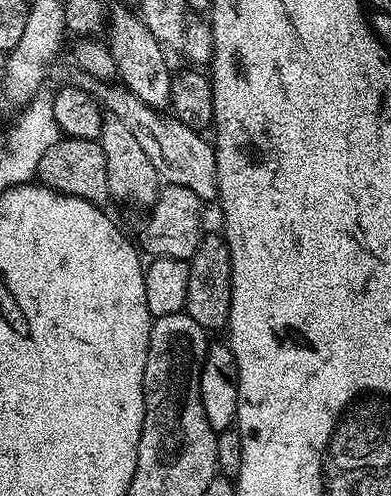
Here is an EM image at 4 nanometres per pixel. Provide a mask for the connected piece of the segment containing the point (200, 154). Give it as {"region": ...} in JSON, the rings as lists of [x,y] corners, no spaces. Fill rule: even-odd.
{"region":[[[78,68],[72,71],[70,85],[90,94],[110,117],[123,121],[125,128],[129,128],[130,134],[137,139],[137,144],[141,144],[145,156],[153,160],[153,168],[157,168],[164,183],[189,188],[202,200],[214,199],[218,195],[215,148],[208,139],[207,142],[203,139],[204,135],[200,131],[189,128],[173,116],[137,100],[137,96],[133,96],[133,92],[129,92],[122,84],[116,84],[114,81],[103,82],[97,76]]]}

